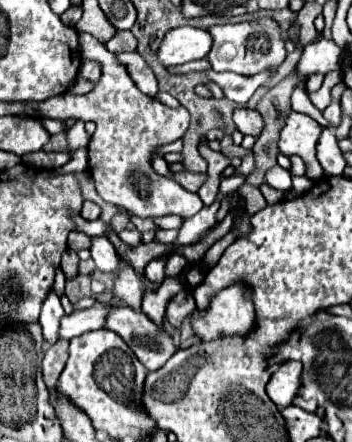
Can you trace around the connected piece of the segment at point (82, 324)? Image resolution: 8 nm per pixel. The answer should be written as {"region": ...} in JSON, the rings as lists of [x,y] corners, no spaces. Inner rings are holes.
{"region":[[[113,300],[113,302],[107,302],[107,304],[95,304],[93,308],[87,308],[87,310],[75,310],[73,314],[69,316],[63,316],[61,320],[61,338],[75,338],[75,336],[81,336],[85,332],[91,332],[91,330],[99,330],[99,328],[105,328],[105,318],[109,314],[109,310],[113,306],[121,306],[121,302]]]}

